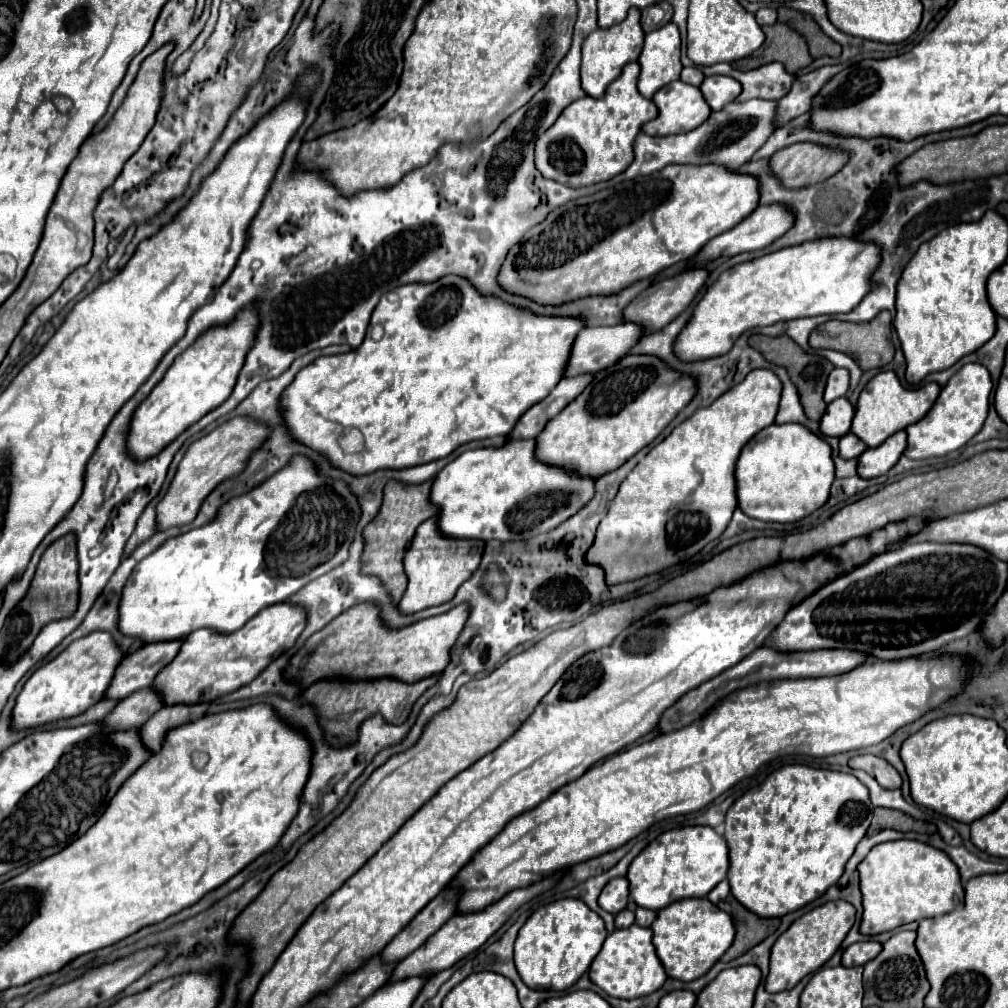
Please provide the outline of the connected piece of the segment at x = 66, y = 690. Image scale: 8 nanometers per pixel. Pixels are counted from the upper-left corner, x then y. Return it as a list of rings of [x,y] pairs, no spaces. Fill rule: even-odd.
[[[92,632],[76,642],[72,642],[54,660],[42,664],[24,684],[12,708],[10,728],[38,728],[62,718],[72,718],[86,712],[90,706],[102,700],[104,690],[110,686],[116,666],[124,654],[112,640],[108,632]]]

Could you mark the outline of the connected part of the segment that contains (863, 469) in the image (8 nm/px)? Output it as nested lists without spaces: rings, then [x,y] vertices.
[[[896,432],[878,448],[868,448],[858,458],[858,476],[860,478],[878,478],[884,476],[902,456],[906,448],[906,432]]]

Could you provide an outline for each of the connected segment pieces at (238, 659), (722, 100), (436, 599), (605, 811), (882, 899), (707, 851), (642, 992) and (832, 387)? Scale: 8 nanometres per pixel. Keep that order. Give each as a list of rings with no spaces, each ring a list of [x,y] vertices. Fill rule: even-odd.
[[[274,604],[256,614],[244,628],[232,634],[216,634],[210,630],[196,630],[184,638],[176,660],[156,676],[152,688],[164,692],[164,706],[174,704],[202,704],[212,702],[218,696],[230,694],[236,688],[252,682],[276,656],[294,646],[296,638],[304,630],[306,612],[292,604]]]
[[[708,76],[700,84],[700,92],[712,110],[720,110],[726,104],[734,102],[742,86],[730,76]]]
[[[436,518],[426,520],[416,530],[410,550],[404,556],[404,572],[408,576],[406,592],[398,604],[402,614],[414,614],[430,606],[440,606],[456,594],[462,582],[466,582],[480,566],[484,542],[480,540],[448,540],[438,532]]]
[[[938,656],[938,658],[928,658],[928,660],[914,660],[914,658],[908,658],[908,660],[898,660],[898,662],[876,662],[876,664],[864,664],[860,668],[854,668],[852,672],[846,672],[846,674],[838,674],[838,676],[824,676],[824,678],[800,678],[800,680],[770,680],[770,682],[760,682],[756,686],[750,686],[750,688],[742,688],[742,690],[736,690],[732,692],[730,696],[726,696],[724,700],[720,700],[714,708],[710,708],[702,718],[694,720],[692,724],[684,726],[682,730],[674,730],[674,732],[666,732],[666,734],[660,734],[656,736],[654,740],[650,742],[642,742],[642,744],[636,744],[628,750],[622,750],[610,758],[606,758],[604,762],[592,766],[584,776],[580,776],[578,780],[566,784],[564,788],[556,790],[548,800],[544,800],[542,804],[538,804],[536,808],[520,814],[516,820],[508,822],[506,828],[494,838],[490,840],[482,850],[480,854],[472,856],[472,860],[454,876],[452,880],[452,888],[456,888],[456,884],[460,884],[460,888],[464,888],[464,896],[460,896],[458,904],[456,904],[456,912],[458,914],[468,914],[468,912],[480,912],[484,910],[486,906],[494,904],[496,900],[500,900],[506,892],[510,890],[516,890],[516,888],[526,888],[530,884],[536,884],[544,878],[552,878],[556,872],[562,872],[562,870],[568,870],[576,864],[582,864],[586,860],[592,860],[592,858],[598,858],[606,852],[612,852],[620,846],[624,846],[628,840],[636,838],[640,832],[644,832],[646,828],[650,828],[652,824],[664,820],[664,818],[672,818],[672,816],[680,816],[680,814],[690,814],[690,812],[696,812],[696,810],[702,810],[704,806],[708,806],[714,798],[718,798],[720,794],[724,794],[728,788],[732,788],[736,782],[740,782],[742,778],[748,778],[752,776],[762,764],[774,760],[774,758],[780,758],[780,756],[788,756],[788,754],[806,754],[806,756],[832,756],[832,754],[838,754],[838,752],[848,752],[848,750],[860,750],[860,748],[868,748],[872,744],[880,744],[884,738],[892,736],[892,732],[896,732],[900,726],[904,724],[910,724],[914,722],[916,718],[920,718],[926,710],[930,710],[932,706],[940,704],[942,700],[946,700],[948,696],[954,696],[962,690],[962,682],[964,678],[968,676],[970,672],[970,664],[966,666],[960,658],[956,656]]]
[[[896,840],[874,846],[858,864],[862,890],[862,924],[860,932],[876,936],[902,924],[936,918],[964,904],[964,888],[956,864],[940,850],[918,840]]]
[[[688,826],[660,834],[630,864],[628,882],[634,902],[648,910],[662,910],[682,898],[704,898],[728,872],[728,846],[710,826]]]
[[[632,924],[630,928],[624,928],[624,930],[614,930],[604,940],[604,946],[594,958],[588,974],[590,974],[590,980],[596,986],[600,986],[608,996],[624,998],[624,1000],[652,994],[666,980],[664,966],[660,964],[660,958],[656,956],[656,948],[652,944],[652,930],[642,928],[638,924]]]
[[[834,368],[828,376],[828,382],[826,382],[826,390],[824,390],[824,402],[832,402],[840,396],[846,394],[848,390],[848,384],[850,384],[850,376],[848,376],[848,370],[844,368]]]

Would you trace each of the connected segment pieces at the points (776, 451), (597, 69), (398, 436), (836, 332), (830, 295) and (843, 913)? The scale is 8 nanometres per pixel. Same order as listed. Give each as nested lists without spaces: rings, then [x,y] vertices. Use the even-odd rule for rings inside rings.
[[[772,424],[742,448],[736,470],[738,508],[764,522],[796,522],[818,510],[830,496],[834,462],[830,446],[802,424]]]
[[[630,8],[628,16],[616,26],[594,30],[582,44],[580,74],[582,74],[584,92],[592,98],[600,98],[606,92],[608,84],[620,76],[624,64],[638,60],[638,56],[642,52],[642,44],[644,44],[644,30],[640,26],[640,10],[638,8]]]
[[[444,276],[442,280],[434,282],[434,284],[406,284],[406,286],[398,286],[396,290],[386,292],[380,298],[380,304],[376,306],[374,314],[372,314],[372,322],[370,322],[370,330],[362,342],[360,348],[350,350],[346,354],[336,354],[336,356],[320,356],[316,358],[312,364],[308,364],[306,368],[302,368],[298,372],[298,376],[294,378],[294,382],[282,392],[280,396],[280,414],[286,422],[286,430],[292,436],[292,440],[302,442],[304,446],[324,454],[328,458],[328,462],[334,468],[340,468],[348,474],[354,476],[364,476],[364,474],[372,474],[376,470],[384,470],[384,468],[392,468],[392,470],[400,470],[400,468],[410,468],[416,464],[426,464],[438,458],[446,458],[450,456],[458,446],[472,442],[472,440],[484,440],[484,438],[492,438],[492,436],[506,436],[516,420],[534,404],[538,404],[540,400],[544,400],[550,390],[560,382],[562,374],[564,374],[564,364],[568,362],[570,350],[572,350],[572,340],[576,338],[576,334],[584,328],[584,322],[578,318],[550,318],[550,316],[534,316],[528,310],[516,310],[510,304],[504,304],[498,298],[484,298],[476,292],[474,286],[468,284],[468,280],[458,278],[458,276]],[[378,318],[382,322],[384,328],[384,336],[382,340],[372,340],[370,338],[370,330],[374,328],[374,324],[378,324]],[[344,428],[358,428],[364,434],[364,452],[360,454],[346,454],[340,444],[340,432]]]
[[[880,312],[880,316],[876,316],[874,320],[862,322],[862,324],[828,320],[828,322],[820,324],[810,334],[808,344],[812,348],[830,348],[830,350],[844,352],[844,354],[852,356],[862,370],[872,370],[872,368],[880,368],[880,366],[888,364],[892,360],[892,356],[894,356],[894,346],[888,340],[890,332],[892,332],[892,314],[890,312]]]
[[[840,236],[790,246],[738,264],[722,272],[720,278],[706,288],[690,320],[674,340],[674,354],[682,362],[700,362],[724,356],[738,336],[754,326],[850,312],[870,292],[872,272],[878,262],[880,248],[876,244],[862,244]]]
[[[846,900],[826,902],[800,916],[772,946],[770,972],[764,984],[766,992],[780,992],[794,988],[804,976],[816,972],[840,948],[852,924],[854,924],[854,906],[848,904]]]

